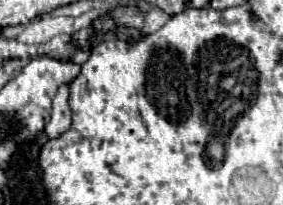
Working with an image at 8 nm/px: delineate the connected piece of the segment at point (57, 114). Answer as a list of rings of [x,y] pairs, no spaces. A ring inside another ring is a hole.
[[[69,83],[61,85],[57,89],[57,95],[53,97],[51,121],[45,125],[45,133],[49,137],[59,137],[59,133],[65,133],[71,127],[71,109],[67,97],[69,97]]]

